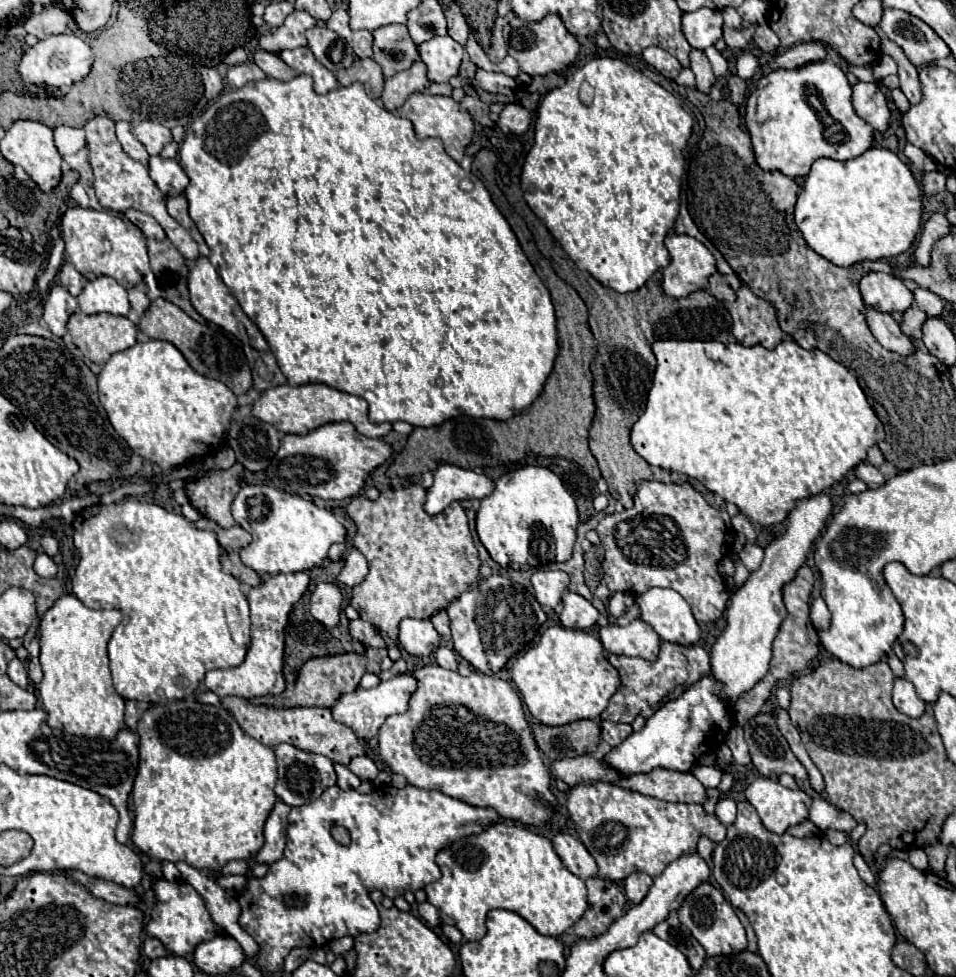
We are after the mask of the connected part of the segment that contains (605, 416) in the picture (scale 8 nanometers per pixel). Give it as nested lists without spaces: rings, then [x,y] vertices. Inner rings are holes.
[[[599,356],[593,360],[591,372],[593,372],[593,378],[595,378],[593,396],[595,396],[597,412],[595,412],[593,426],[591,426],[591,430],[589,430],[589,446],[591,446],[593,456],[595,456],[597,462],[599,462],[601,476],[605,478],[611,496],[619,500],[624,508],[629,509],[634,505],[633,498],[637,492],[637,484],[639,484],[641,480],[655,480],[670,483],[671,473],[662,468],[647,464],[647,462],[633,450],[633,446],[631,446],[631,442],[629,442],[629,432],[631,432],[633,422],[625,416],[625,412],[619,408],[619,404],[611,398],[609,384],[607,384],[607,378],[605,378],[605,368],[603,368]]]

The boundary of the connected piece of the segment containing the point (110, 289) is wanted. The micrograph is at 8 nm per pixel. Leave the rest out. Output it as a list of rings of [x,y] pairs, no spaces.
[[[99,276],[87,282],[83,292],[77,296],[77,302],[85,314],[107,312],[113,316],[127,316],[131,308],[127,290],[109,276]]]

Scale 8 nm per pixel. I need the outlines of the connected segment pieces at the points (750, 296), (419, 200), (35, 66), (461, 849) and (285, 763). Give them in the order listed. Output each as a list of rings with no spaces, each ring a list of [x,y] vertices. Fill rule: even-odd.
[[[745,284],[737,290],[737,300],[729,314],[733,318],[731,332],[741,346],[763,346],[773,350],[787,338],[779,328],[775,308],[763,298],[757,298]]]
[[[301,74],[289,82],[265,78],[225,92],[189,126],[179,148],[179,162],[191,180],[185,188],[185,196],[189,200],[189,214],[209,247],[208,258],[243,312],[263,332],[291,386],[325,384],[365,398],[369,402],[369,420],[375,424],[403,420],[423,428],[431,424],[441,426],[445,420],[459,414],[507,420],[531,406],[541,394],[559,352],[549,290],[541,278],[537,282],[531,262],[521,250],[511,226],[495,208],[483,182],[471,172],[465,172],[445,152],[439,138],[419,140],[409,120],[377,106],[375,100],[365,94],[361,82],[335,88],[321,96],[313,90],[311,78]],[[461,180],[471,180],[473,188],[461,190]]]
[[[61,34],[61,36],[51,36],[47,40],[37,42],[31,46],[19,64],[19,74],[25,84],[37,84],[37,86],[71,86],[79,80],[83,80],[93,64],[93,54],[89,44],[85,44],[79,36],[75,34]]]
[[[497,822],[477,836],[455,842],[437,854],[437,866],[443,876],[425,886],[427,902],[439,910],[441,924],[455,926],[465,940],[485,936],[485,916],[493,908],[517,912],[545,936],[561,936],[587,906],[585,882],[561,864],[549,838],[515,822]]]
[[[279,744],[275,748],[275,754],[277,754],[277,766],[279,766],[279,780],[275,786],[275,794],[287,806],[303,806],[317,800],[323,794],[323,790],[333,786],[337,780],[333,762],[325,756],[299,750],[291,744]]]

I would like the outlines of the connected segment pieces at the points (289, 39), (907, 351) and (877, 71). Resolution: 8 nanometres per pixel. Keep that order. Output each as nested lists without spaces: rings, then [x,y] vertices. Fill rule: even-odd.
[[[295,10],[293,14],[289,14],[285,18],[285,22],[269,36],[259,38],[259,46],[269,50],[269,52],[281,52],[285,48],[299,48],[307,44],[305,38],[305,30],[313,28],[317,24],[317,20],[301,10]]]
[[[867,306],[867,324],[877,338],[877,342],[891,352],[897,352],[901,356],[915,354],[915,344],[909,336],[905,336],[899,328],[899,324],[889,314],[877,314],[877,310]]]
[[[883,54],[871,68],[873,68],[873,74],[877,78],[885,78],[889,74],[897,74],[897,62],[891,56],[887,56],[887,54]]]

